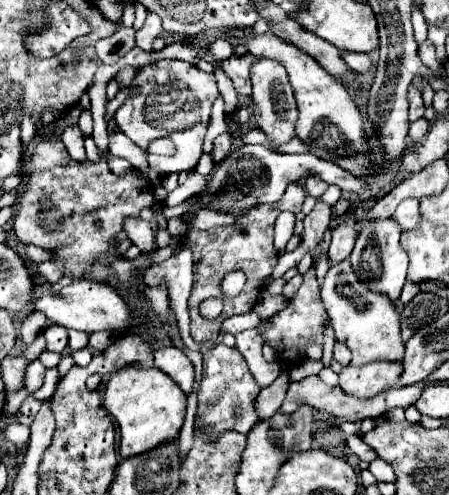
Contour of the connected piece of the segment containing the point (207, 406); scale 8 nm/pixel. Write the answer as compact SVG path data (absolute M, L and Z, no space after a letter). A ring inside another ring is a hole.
M218 345L214 349L208 349L202 353L202 379L198 387L198 411L196 411L196 427L200 425L204 431L204 439L214 441L218 439L224 431L238 431L238 433L248 433L254 423L258 421L256 415L256 397L260 393L260 385L248 371L246 359L240 355L238 349Z

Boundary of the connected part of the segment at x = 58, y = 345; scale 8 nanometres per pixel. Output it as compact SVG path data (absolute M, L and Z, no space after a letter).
M52 325L44 331L44 337L48 339L48 351L62 353L68 345L68 331L62 325Z

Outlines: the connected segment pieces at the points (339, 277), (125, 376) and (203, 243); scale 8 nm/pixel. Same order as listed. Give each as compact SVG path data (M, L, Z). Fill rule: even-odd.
M348 259L332 265L322 283L322 303L330 315L336 339L352 351L350 365L366 365L374 361L400 361L404 359L404 341L400 337L400 317L390 299L376 295L358 283Z
M130 365L116 371L108 381L104 391L104 407L120 425L120 455L128 459L178 439L186 415L186 395L156 367L142 369L140 365Z
M256 205L248 215L240 217L240 225L220 227L220 229L212 229L212 231L190 229L186 233L184 243L194 253L194 275L196 275L194 289L192 289L192 295L190 295L190 319L192 319L194 341L198 341L198 343L216 341L220 325L226 317L232 317L232 315L238 315L238 313L248 313L258 303L258 299L260 299L260 295L256 295L258 287L266 277L272 275L272 271L276 267L276 261L278 261L276 249L272 245L274 243L274 231L270 227L272 219L278 213L280 213L280 209L276 205ZM266 207L270 209L268 215L266 215ZM230 271L244 271L246 277L248 277L248 283L244 285L242 295L238 295L234 299L226 299L226 307L224 307L224 311L218 319L208 321L198 313L198 305L204 299L210 299L210 297L222 297L220 283L222 283L224 275L230 273Z

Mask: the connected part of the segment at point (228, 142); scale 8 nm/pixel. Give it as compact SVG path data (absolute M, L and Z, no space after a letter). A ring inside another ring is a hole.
M218 135L214 139L214 151L212 151L214 163L224 161L226 155L230 155L230 151L232 151L232 137L230 135Z

